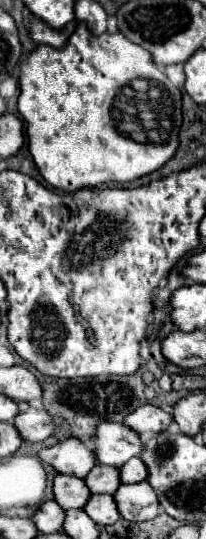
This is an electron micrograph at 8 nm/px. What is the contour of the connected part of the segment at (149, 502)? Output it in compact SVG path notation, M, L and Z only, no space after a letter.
M139 482L139 484L123 484L115 490L113 494L115 502L117 502L117 508L119 508L119 514L121 518L125 518L127 522L145 522L145 520L151 520L159 514L159 500L157 500L157 494L153 492L153 488L147 484L147 482Z

